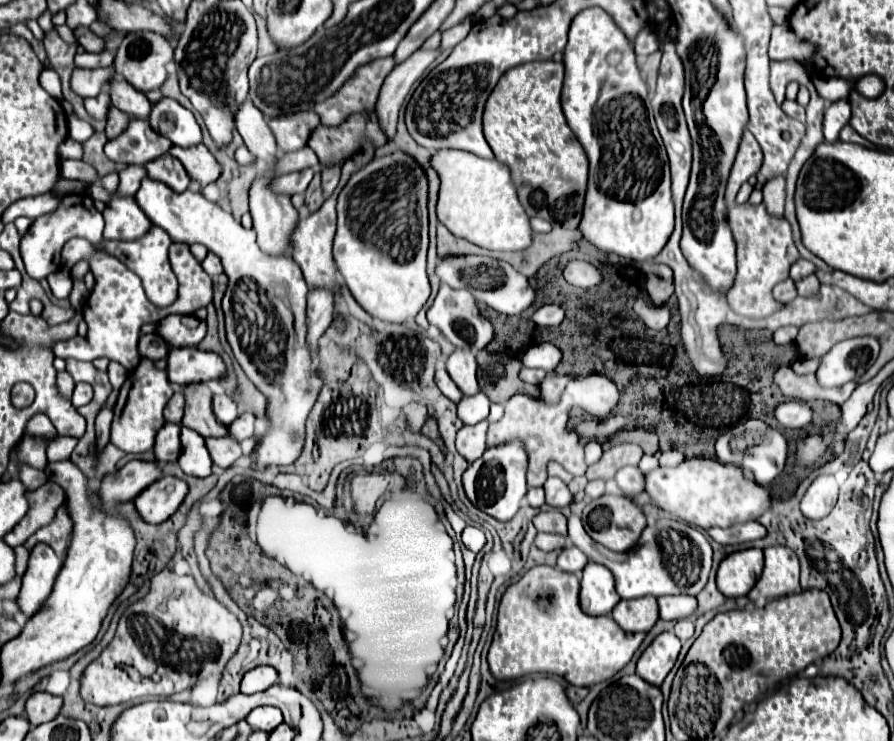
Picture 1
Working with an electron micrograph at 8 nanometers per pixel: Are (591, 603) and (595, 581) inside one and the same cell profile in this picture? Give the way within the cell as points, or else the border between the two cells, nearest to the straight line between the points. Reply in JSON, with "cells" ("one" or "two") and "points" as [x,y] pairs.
{"cells":"one","points":[[593,602],[587,582]]}

